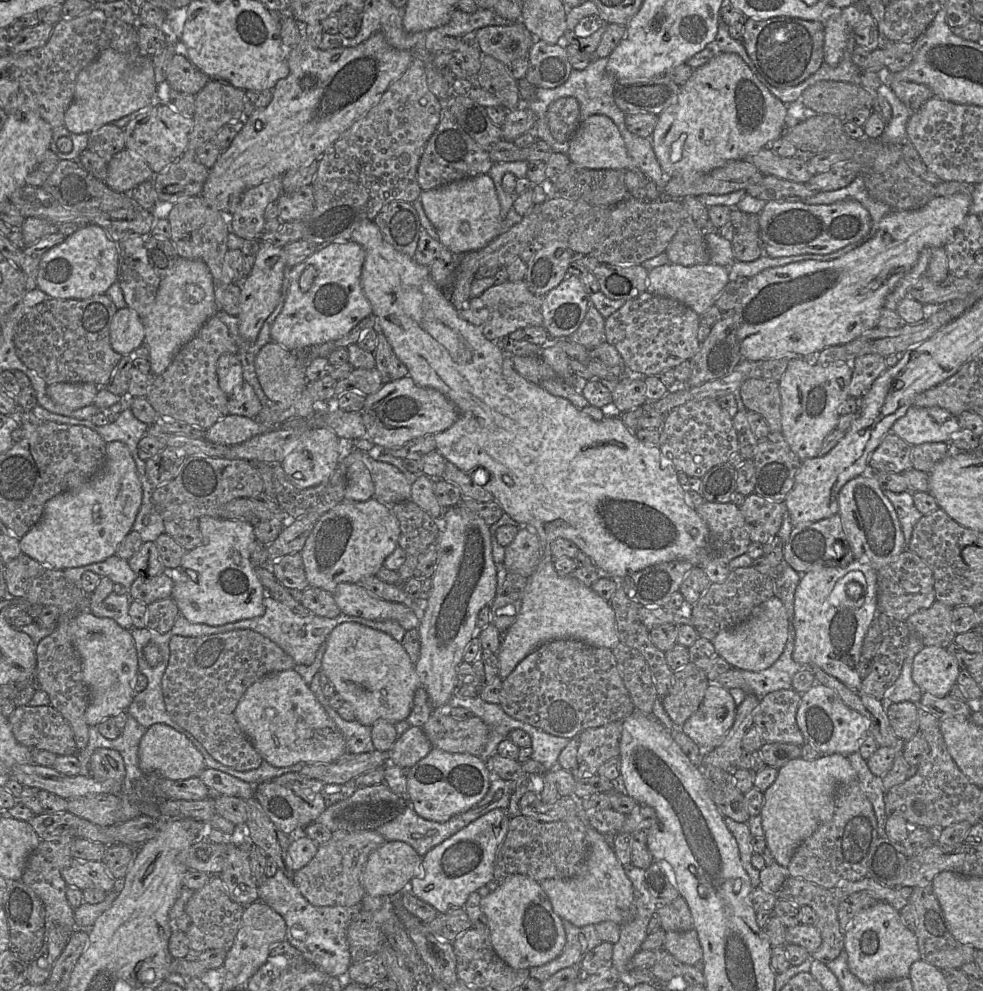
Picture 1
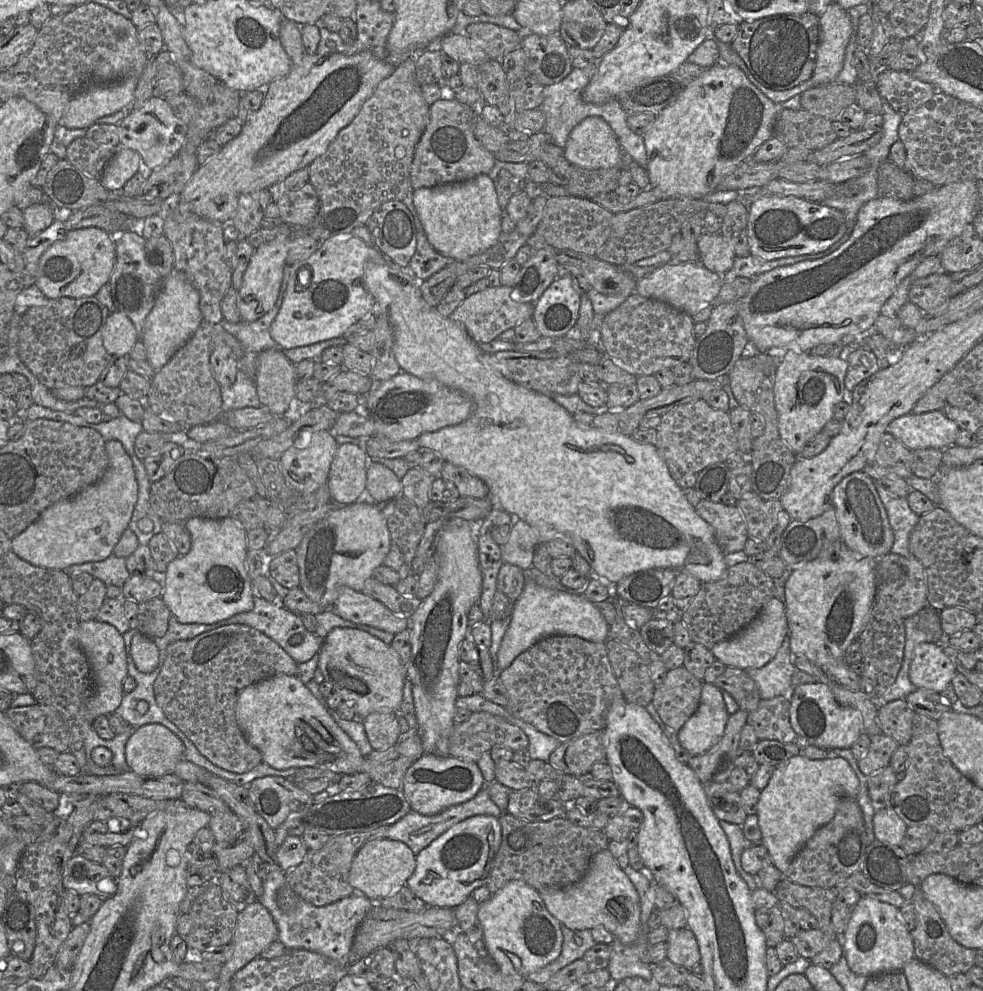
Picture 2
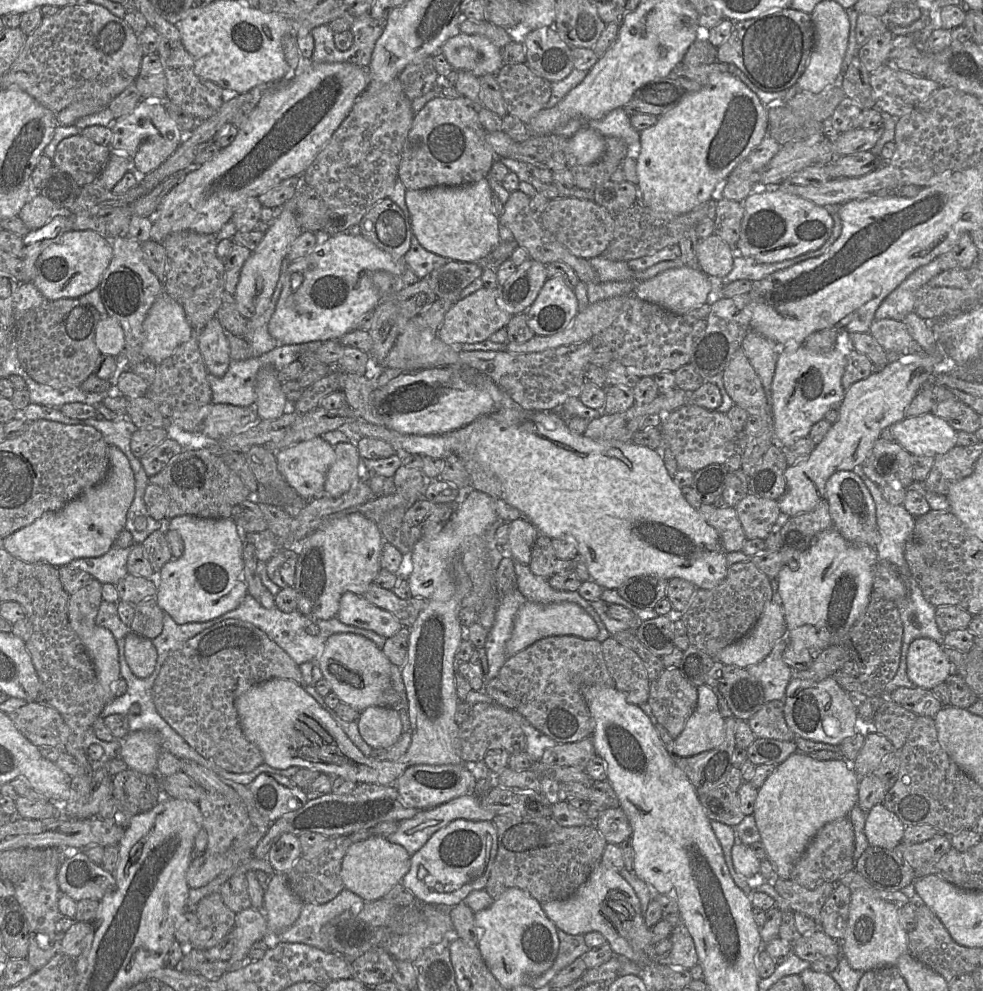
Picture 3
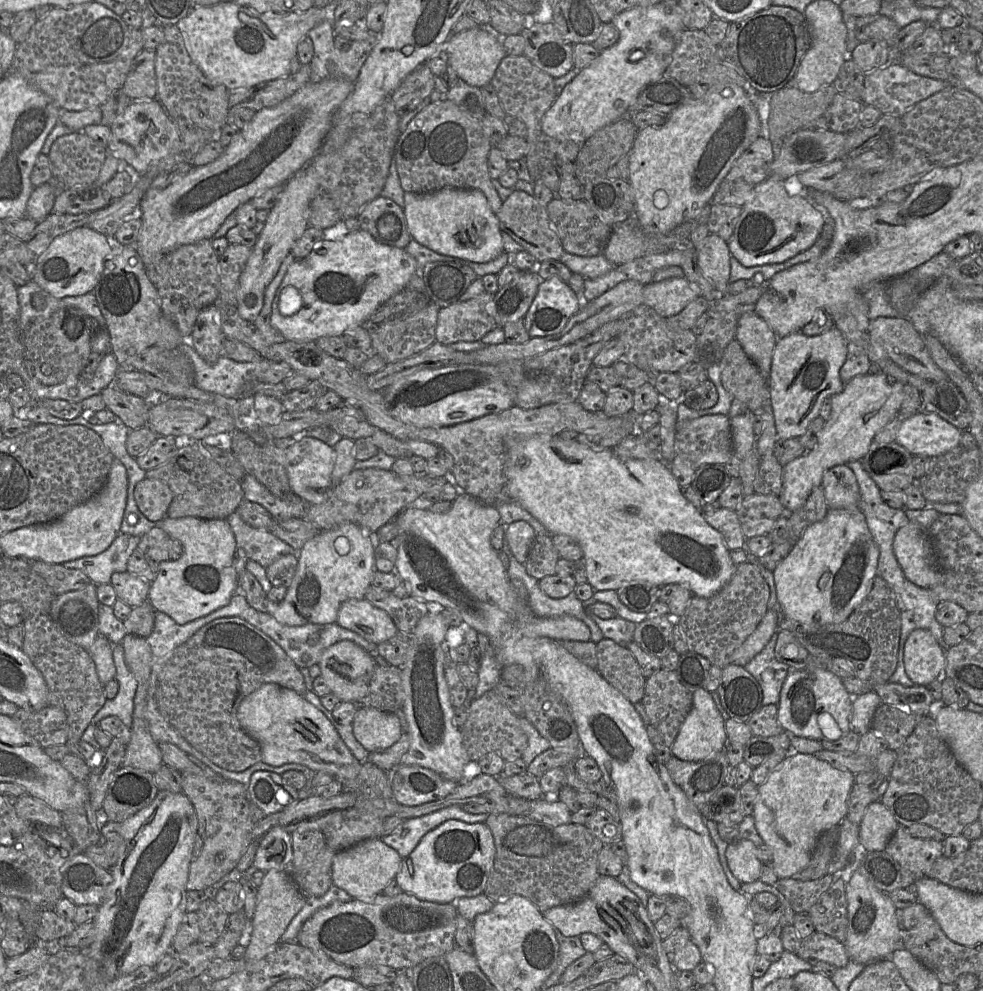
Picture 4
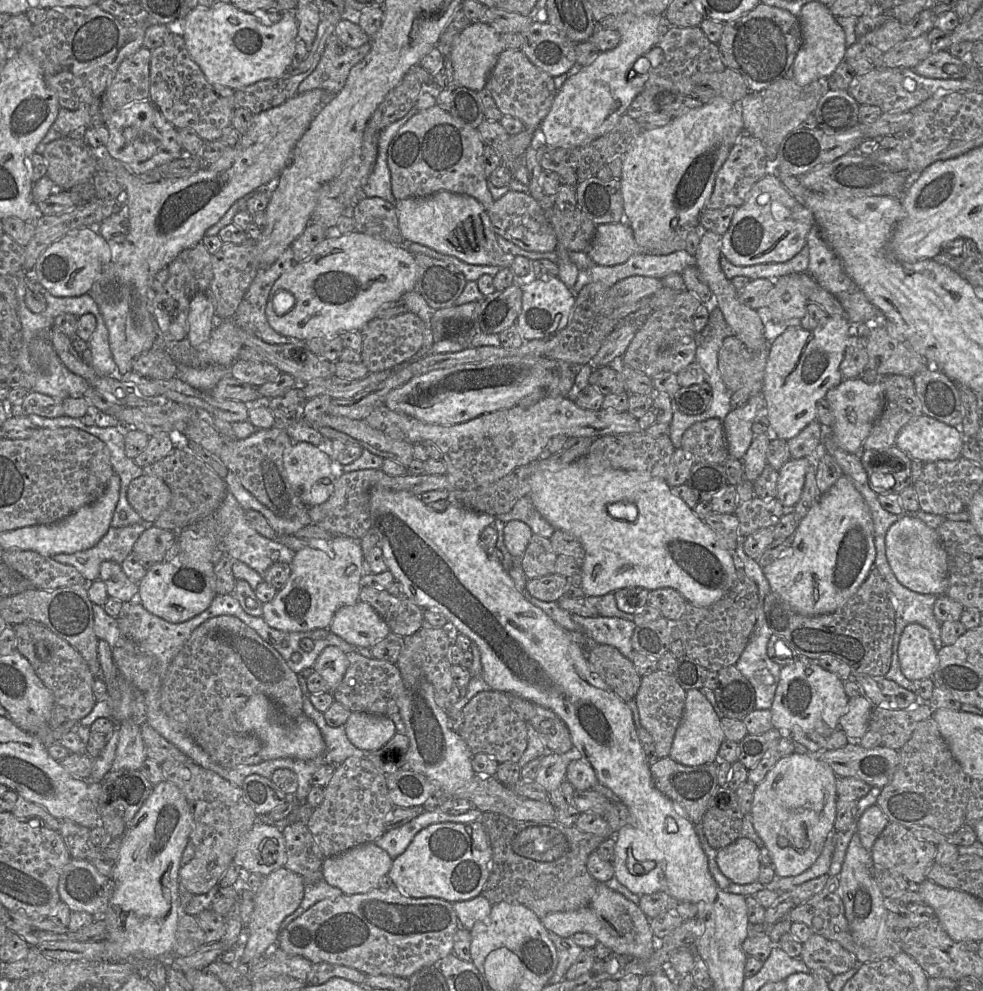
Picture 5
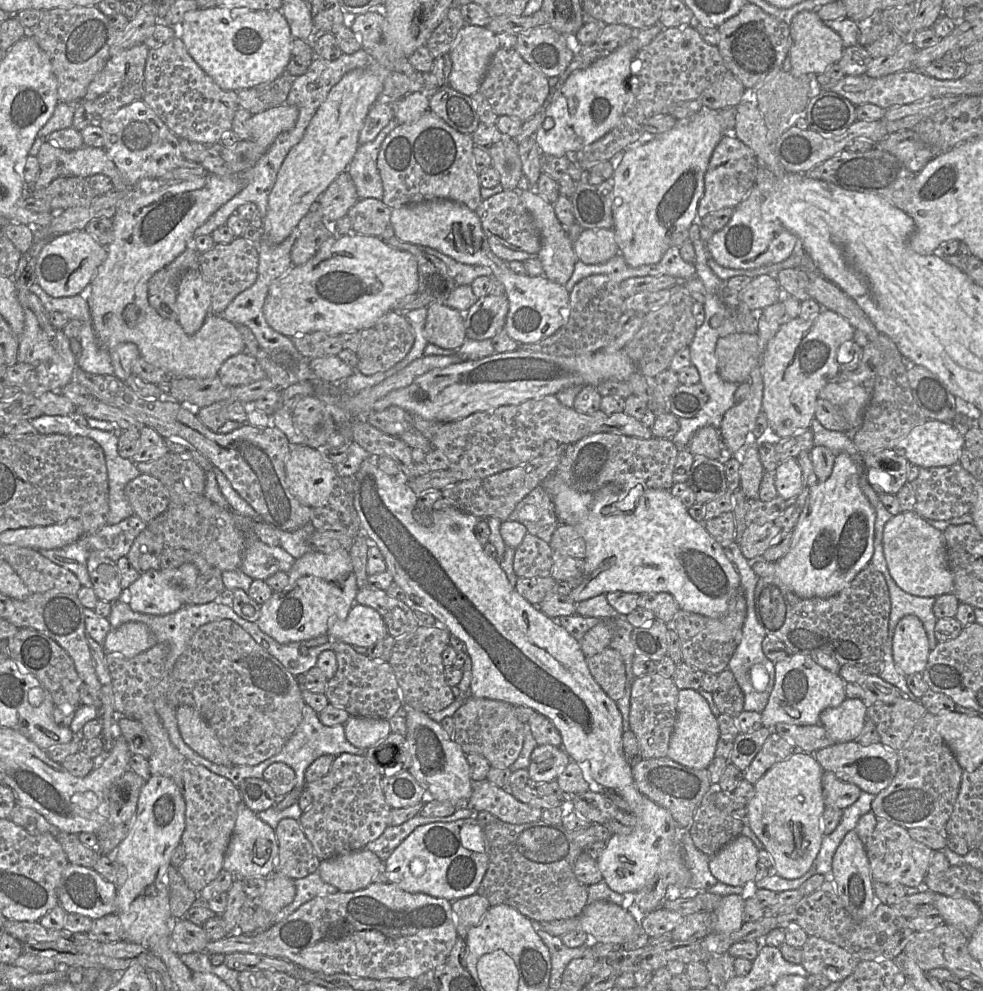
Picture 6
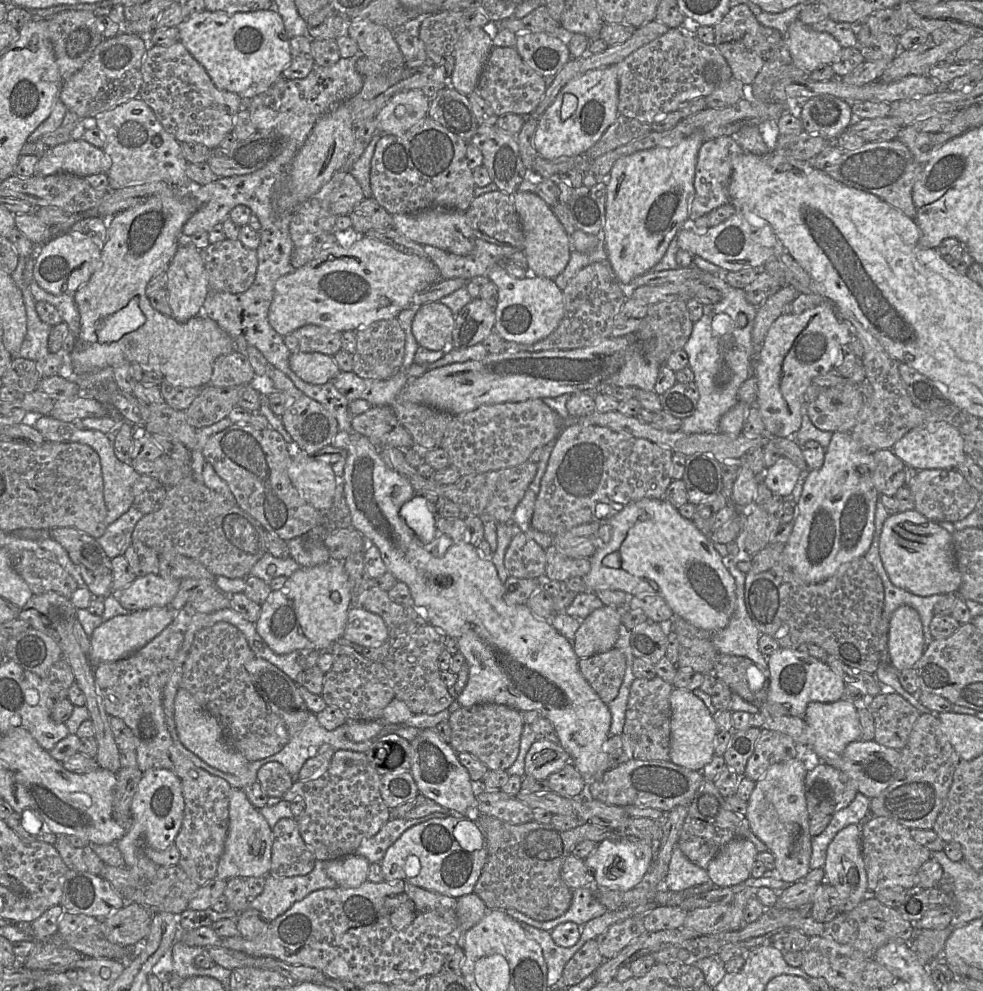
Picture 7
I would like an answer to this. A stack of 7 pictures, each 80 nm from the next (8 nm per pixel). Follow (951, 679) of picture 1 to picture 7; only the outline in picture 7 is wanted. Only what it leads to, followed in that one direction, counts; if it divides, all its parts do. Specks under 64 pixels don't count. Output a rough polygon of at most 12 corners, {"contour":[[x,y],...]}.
{"contour":[[907,605],[891,615],[888,652],[898,670],[924,653],[918,612]]}

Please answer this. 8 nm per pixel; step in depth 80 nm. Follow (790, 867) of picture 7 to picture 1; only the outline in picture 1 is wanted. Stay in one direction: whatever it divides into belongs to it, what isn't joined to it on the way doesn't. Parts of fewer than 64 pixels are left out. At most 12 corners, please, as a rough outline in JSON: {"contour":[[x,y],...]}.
{"contour":[[842,754],[800,757],[763,793],[766,846],[789,865],[857,779]]}

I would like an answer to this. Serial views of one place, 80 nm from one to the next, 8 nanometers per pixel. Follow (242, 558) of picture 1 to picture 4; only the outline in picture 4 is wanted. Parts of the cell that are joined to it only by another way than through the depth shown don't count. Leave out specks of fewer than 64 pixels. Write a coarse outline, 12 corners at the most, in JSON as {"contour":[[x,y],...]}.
{"contour":[[226,519],[156,522],[182,555],[162,561],[148,602],[179,625],[238,589]]}

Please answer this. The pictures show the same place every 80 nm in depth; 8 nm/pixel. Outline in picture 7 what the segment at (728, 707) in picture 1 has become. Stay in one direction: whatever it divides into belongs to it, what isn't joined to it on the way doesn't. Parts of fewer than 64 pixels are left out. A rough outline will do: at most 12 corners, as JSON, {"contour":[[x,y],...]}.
{"contour":[[689,690],[670,695],[670,761],[701,771],[716,723]]}

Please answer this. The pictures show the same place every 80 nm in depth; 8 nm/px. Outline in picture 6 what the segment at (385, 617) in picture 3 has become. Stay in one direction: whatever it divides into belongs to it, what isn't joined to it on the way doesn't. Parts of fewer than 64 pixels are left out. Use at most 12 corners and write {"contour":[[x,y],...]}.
{"contour":[[355,603],[332,639],[368,648],[388,636],[375,609]]}

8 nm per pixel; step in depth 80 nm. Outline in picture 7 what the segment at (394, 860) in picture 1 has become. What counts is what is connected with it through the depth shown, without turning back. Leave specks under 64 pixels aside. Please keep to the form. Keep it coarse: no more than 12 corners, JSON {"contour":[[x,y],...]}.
{"contour":[[355,853],[323,861],[339,887],[367,880],[370,862]]}

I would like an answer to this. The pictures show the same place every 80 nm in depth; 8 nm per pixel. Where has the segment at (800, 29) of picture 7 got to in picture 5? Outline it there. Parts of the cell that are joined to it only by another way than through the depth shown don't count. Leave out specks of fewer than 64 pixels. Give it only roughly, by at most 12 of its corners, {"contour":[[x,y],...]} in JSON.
{"contour":[[813,1],[798,19],[793,62],[801,86],[826,79],[844,60],[845,32]]}

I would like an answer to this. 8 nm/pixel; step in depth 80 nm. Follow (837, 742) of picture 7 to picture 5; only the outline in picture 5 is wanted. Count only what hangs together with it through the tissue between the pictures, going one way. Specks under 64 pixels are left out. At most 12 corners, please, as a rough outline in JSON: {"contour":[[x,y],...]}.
{"contour":[[864,695],[849,698],[839,726],[850,741],[869,728],[874,705]]}

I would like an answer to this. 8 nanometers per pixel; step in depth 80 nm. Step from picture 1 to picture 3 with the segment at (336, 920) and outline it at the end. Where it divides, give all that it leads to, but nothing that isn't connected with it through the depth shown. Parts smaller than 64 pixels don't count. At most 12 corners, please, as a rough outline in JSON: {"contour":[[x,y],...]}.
{"contour":[[343,889],[324,904],[304,902],[279,942],[330,950],[327,925],[365,901]]}

